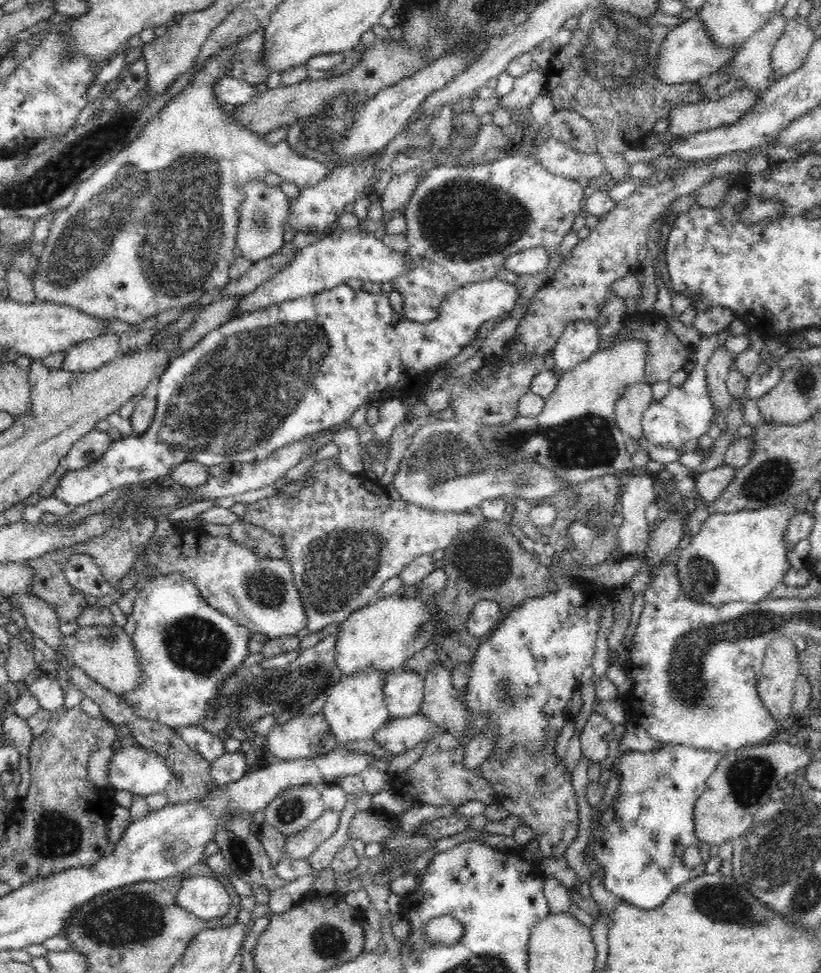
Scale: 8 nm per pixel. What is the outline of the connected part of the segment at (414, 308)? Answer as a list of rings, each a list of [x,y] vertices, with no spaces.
[[[512,152],[509,156],[502,158],[498,161],[480,161],[476,166],[463,167],[463,164],[456,163],[455,161],[446,161],[427,167],[426,174],[422,178],[422,182],[416,186],[412,198],[406,206],[403,207],[403,214],[407,219],[407,230],[404,232],[406,239],[409,242],[409,247],[406,250],[406,259],[408,259],[408,272],[404,272],[402,276],[390,280],[393,290],[399,292],[403,298],[403,312],[404,317],[408,320],[412,320],[417,323],[427,323],[431,320],[436,320],[439,315],[440,305],[448,293],[454,292],[456,289],[465,287],[466,285],[480,282],[483,280],[490,280],[494,278],[504,268],[504,263],[507,256],[516,254],[526,248],[536,248],[536,246],[542,246],[549,254],[549,258],[552,258],[554,254],[558,254],[561,248],[564,236],[571,232],[572,226],[580,216],[580,212],[584,209],[583,201],[586,196],[586,187],[583,181],[568,179],[568,177],[556,175],[556,173],[550,173],[536,157],[530,157],[530,155],[524,155],[522,153]]]

